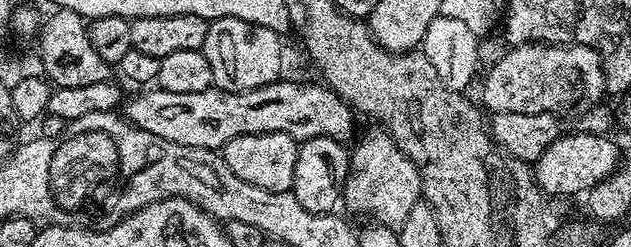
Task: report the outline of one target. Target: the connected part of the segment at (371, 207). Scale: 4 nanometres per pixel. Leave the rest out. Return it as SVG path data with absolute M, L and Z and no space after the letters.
M374 128L370 130L358 142L358 147L350 150L350 174L346 178L346 187L342 190L342 202L354 214L363 214L364 217L370 218L371 223L379 226L389 226L391 228L400 228L404 220L408 220L408 212L422 198L422 181L420 172L408 156L392 140L392 136L387 130Z

